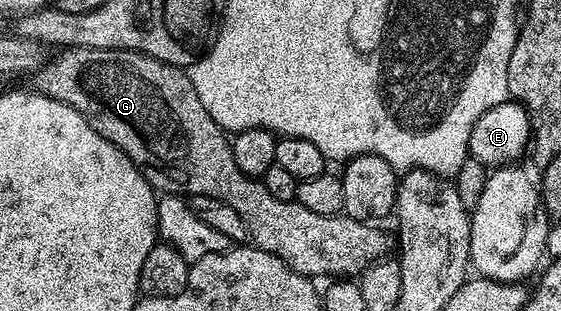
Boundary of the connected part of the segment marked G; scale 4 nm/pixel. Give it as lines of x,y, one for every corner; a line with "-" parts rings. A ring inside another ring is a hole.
66,48
49,59
43,65
42,69
33,75
33,89
39,94
45,94
47,98
68,104
72,108
76,108
76,112
80,112
80,116
84,116
84,120
88,120
88,124
96,132
100,132
100,136
104,136
104,140
111,142
114,147
124,156
128,156
128,160
132,160
134,165
143,171
151,172
155,170
158,178
162,182
170,185
169,193
174,196
212,196
216,200
220,200
224,204
228,204
240,216
240,220
244,220
246,232
249,241
257,246
259,250
268,252
272,256
276,256
280,260
284,260
284,264
288,264
288,268
292,268
298,274
305,274
311,279
318,280
321,274
334,274
330,276
358,276
366,267
374,262
383,261
387,257
386,254
390,250
390,242
392,246
392,238
385,234
382,230
377,230
377,225
367,224
365,222
357,222
354,218
345,216
320,216
316,212
308,212
308,208
301,206
298,201
285,202
284,200
276,200
276,196
268,196
268,188
264,188
264,184
256,178
250,178
244,172
240,172
240,168
236,168
236,156
234,155
234,147
231,139
224,133
222,127
216,124
216,120
212,120
212,116
208,116
208,112
204,108
204,104
200,104
200,96
196,96
196,90
192,88
190,83
190,75
185,69
177,66
169,66
160,60
150,58
147,54
137,54
129,48
119,48
116,50
93,50
92,48

